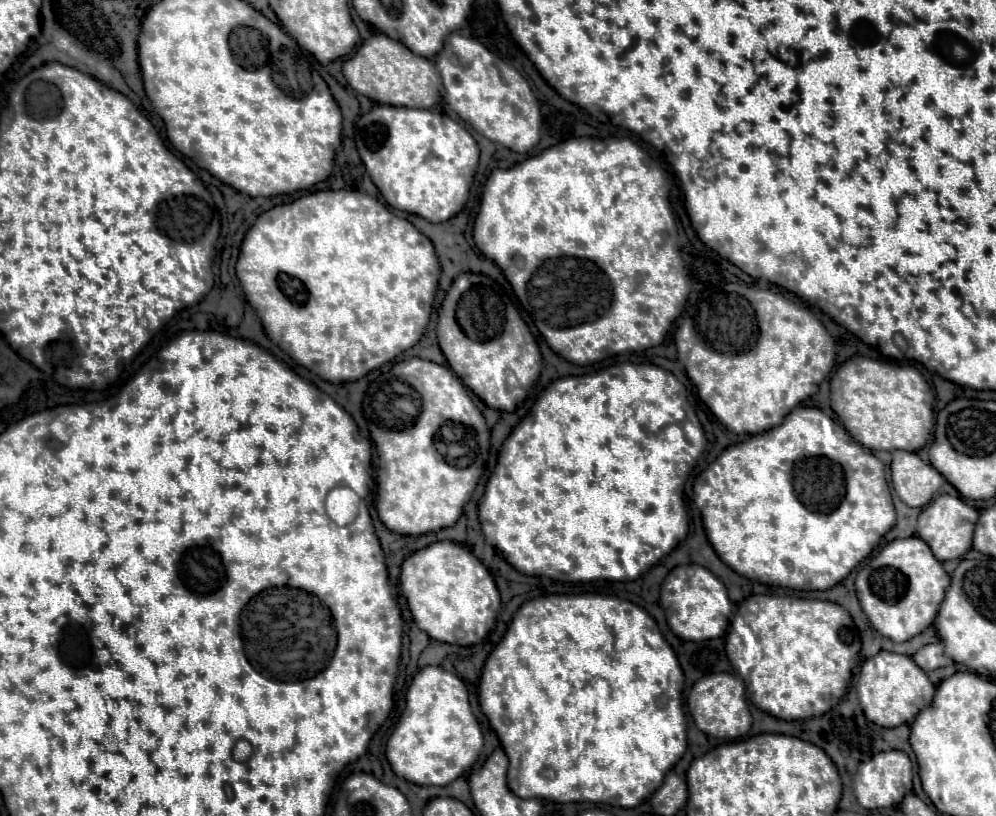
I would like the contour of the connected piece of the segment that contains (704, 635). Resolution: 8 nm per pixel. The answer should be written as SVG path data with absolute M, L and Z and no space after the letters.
M680 565L668 573L660 591L660 605L676 637L684 641L706 641L720 637L732 617L732 601L724 583L702 565Z

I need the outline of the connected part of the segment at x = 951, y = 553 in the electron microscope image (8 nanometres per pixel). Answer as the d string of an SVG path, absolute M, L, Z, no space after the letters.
M940 495L922 509L918 517L918 535L930 545L938 561L956 559L962 557L972 547L972 533L976 519L978 519L978 511L970 507L962 497Z

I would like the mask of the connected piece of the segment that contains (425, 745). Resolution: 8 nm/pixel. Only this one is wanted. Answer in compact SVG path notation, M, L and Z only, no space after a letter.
M422 667L414 675L406 691L406 709L394 733L390 735L390 743L386 743L386 757L394 773L416 785L448 785L460 775L464 775L476 763L482 747L484 747L484 737L472 713L472 707L468 701L468 689L464 681L442 667Z

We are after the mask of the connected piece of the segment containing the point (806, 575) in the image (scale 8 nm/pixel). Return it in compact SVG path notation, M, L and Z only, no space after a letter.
M796 407L794 411L790 411L786 415L786 419L778 427L758 433L738 445L726 447L718 455L718 459L714 463L710 463L710 467L704 469L694 479L694 503L698 505L698 509L702 513L704 527L706 527L706 533L708 533L708 539L710 539L714 551L728 567L732 567L736 573L740 573L752 581L760 581L766 585L778 585L778 587L790 587L790 589L798 589L798 591L824 591L824 589L830 589L836 583L840 583L862 559L866 559L872 553L872 549L876 547L880 537L886 535L886 531L890 531L892 525L896 523L896 511L894 511L888 483L884 477L882 461L876 459L870 453L870 449L856 443L840 423L836 423L832 417L828 417L818 407Z

